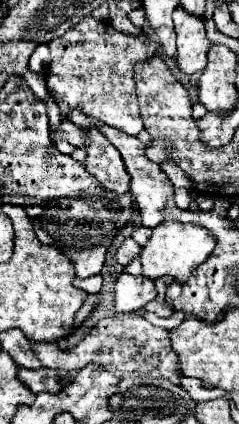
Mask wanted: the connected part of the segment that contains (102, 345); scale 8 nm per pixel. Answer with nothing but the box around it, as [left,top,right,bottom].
[32,313,178,383]

